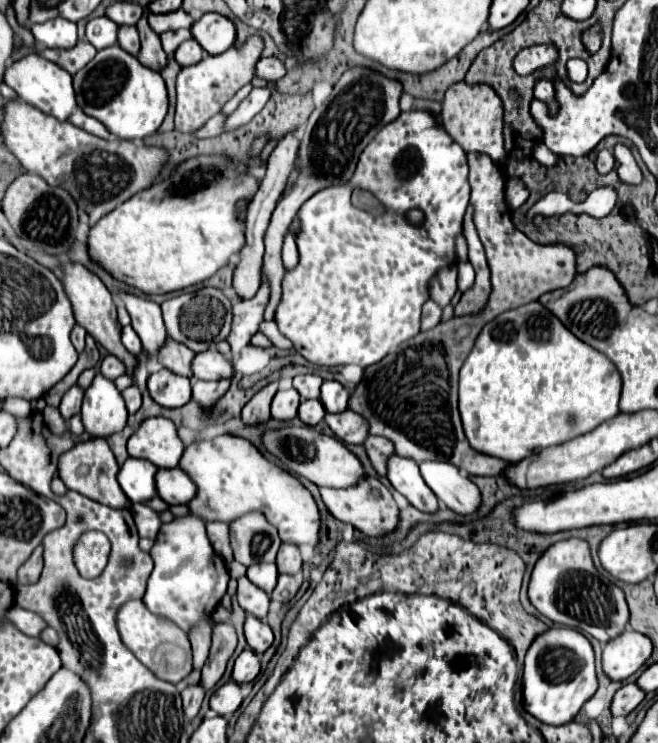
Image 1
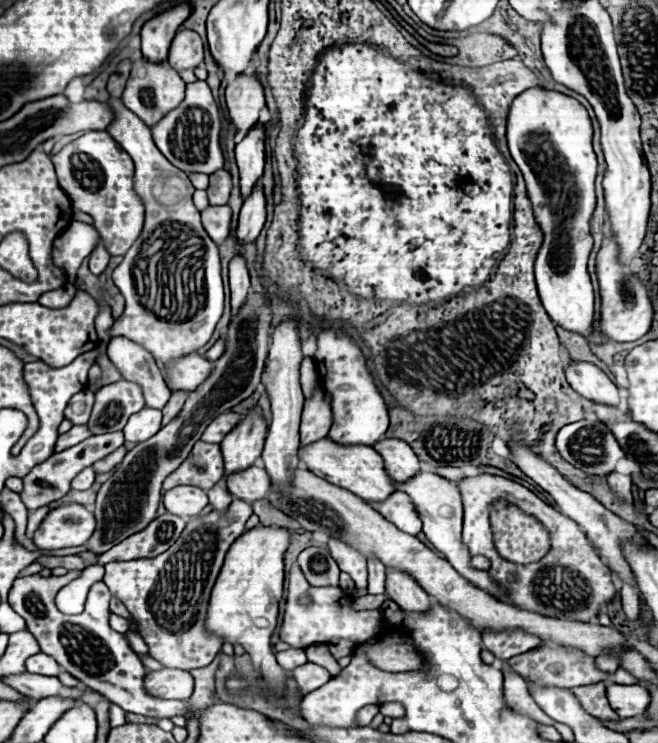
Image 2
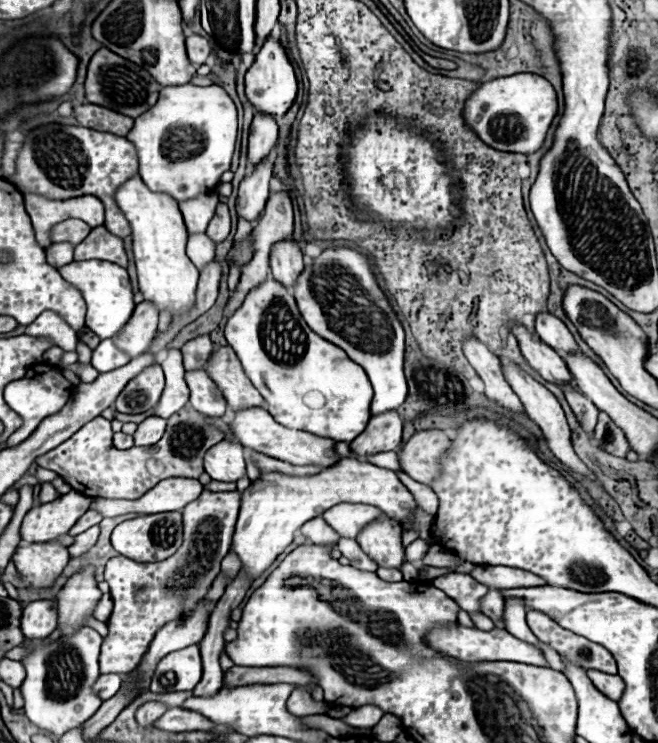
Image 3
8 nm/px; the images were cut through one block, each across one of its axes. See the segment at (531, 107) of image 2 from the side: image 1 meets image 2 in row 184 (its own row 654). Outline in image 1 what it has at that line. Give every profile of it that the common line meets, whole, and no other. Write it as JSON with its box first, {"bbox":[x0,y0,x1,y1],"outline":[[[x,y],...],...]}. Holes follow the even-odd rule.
{"bbox":[522,628,598,726],"outline":[[[550,628],[540,634],[528,648],[524,660],[522,694],[526,710],[544,724],[560,726],[574,720],[586,700],[594,696],[598,688],[594,670],[594,650],[590,640],[572,628]]]}

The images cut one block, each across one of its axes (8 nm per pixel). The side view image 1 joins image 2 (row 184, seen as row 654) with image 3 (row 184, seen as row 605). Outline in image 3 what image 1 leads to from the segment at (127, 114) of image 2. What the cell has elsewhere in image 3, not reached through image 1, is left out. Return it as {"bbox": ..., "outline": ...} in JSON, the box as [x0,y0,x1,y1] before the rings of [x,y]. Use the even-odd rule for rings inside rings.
{"bbox":[116,176,198,312],"outline":[[[134,176],[118,188],[116,202],[132,226],[132,250],[144,300],[154,302],[158,308],[166,308],[170,312],[182,312],[190,308],[194,304],[198,270],[186,256],[188,232],[174,198],[150,192],[142,178]]]}

